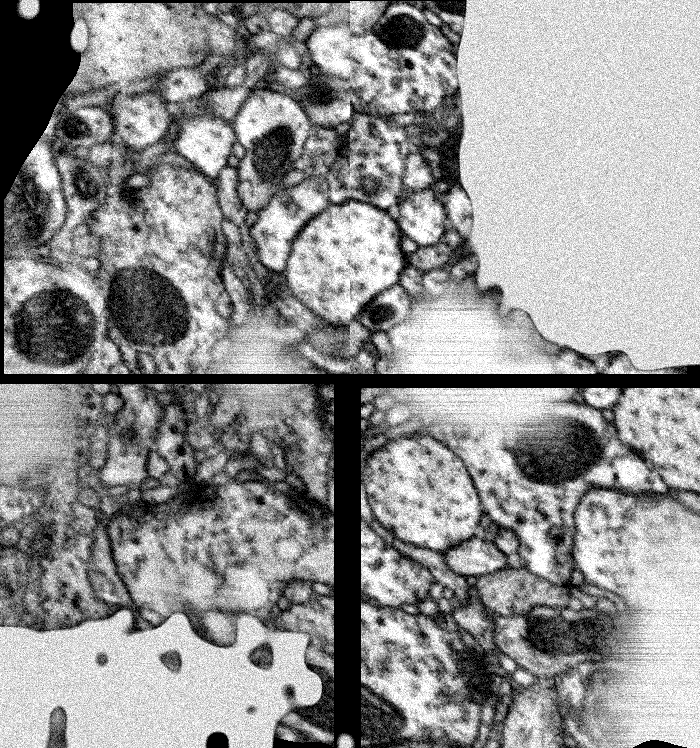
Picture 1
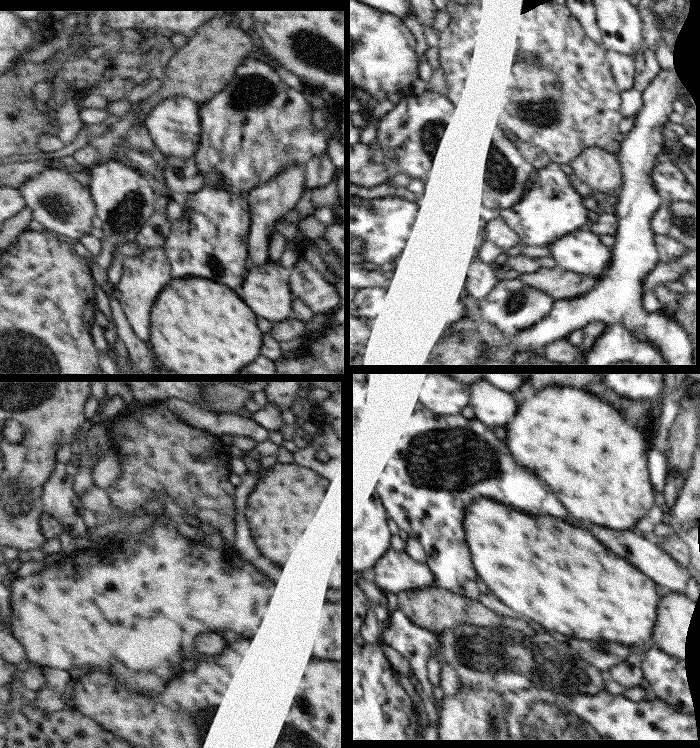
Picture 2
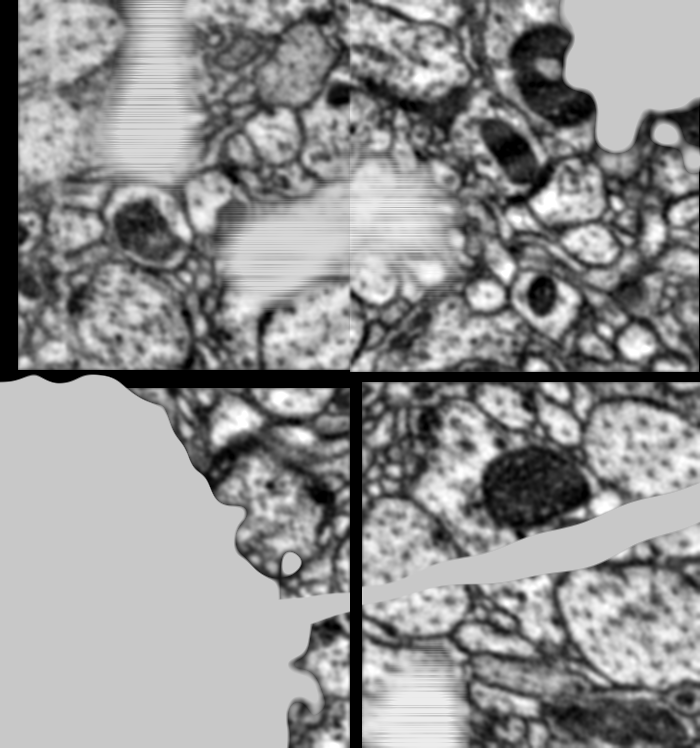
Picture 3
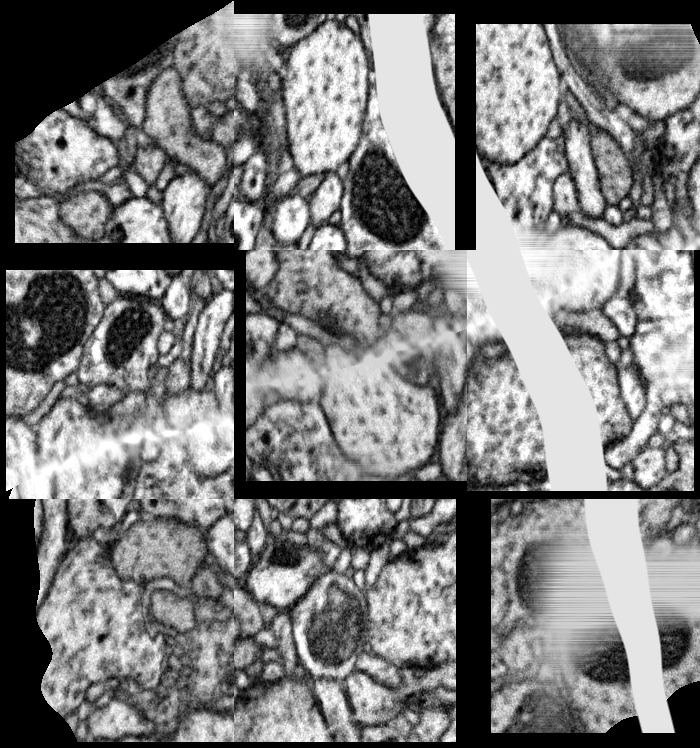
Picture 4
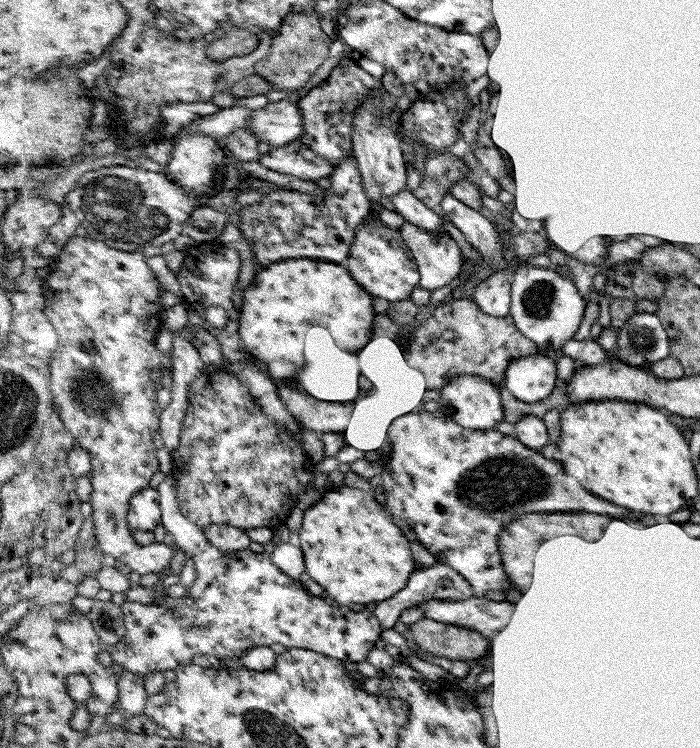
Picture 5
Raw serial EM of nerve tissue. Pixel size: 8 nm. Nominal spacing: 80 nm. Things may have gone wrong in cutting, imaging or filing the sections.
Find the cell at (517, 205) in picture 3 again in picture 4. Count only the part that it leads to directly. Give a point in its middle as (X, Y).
(175, 303)

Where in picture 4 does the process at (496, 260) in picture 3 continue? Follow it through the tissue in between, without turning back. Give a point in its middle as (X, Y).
(206, 341)

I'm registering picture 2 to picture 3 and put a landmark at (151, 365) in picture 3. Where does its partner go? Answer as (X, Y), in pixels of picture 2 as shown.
(62, 321)

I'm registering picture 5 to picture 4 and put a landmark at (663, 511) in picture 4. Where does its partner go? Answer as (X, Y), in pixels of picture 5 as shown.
(110, 478)

